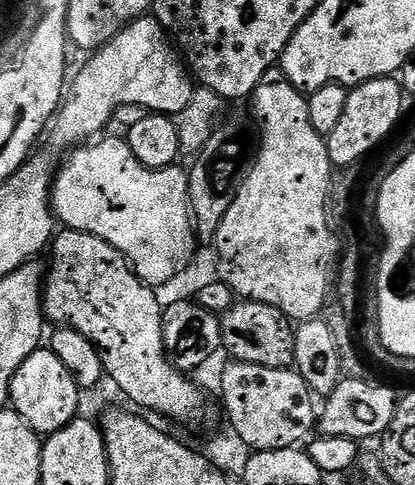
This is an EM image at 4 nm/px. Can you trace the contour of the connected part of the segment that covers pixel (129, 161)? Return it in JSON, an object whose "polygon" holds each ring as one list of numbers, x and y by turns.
{"polygon":[[105,138,78,146,68,156,70,159,66,163,64,160,51,188,51,211,62,228,82,231,107,241,107,245,121,254,122,260,140,283,160,289,192,261,193,250,199,246,189,209,188,174,184,170,180,171,180,166,177,165,153,171,138,162,129,152,128,142,124,138]]}

